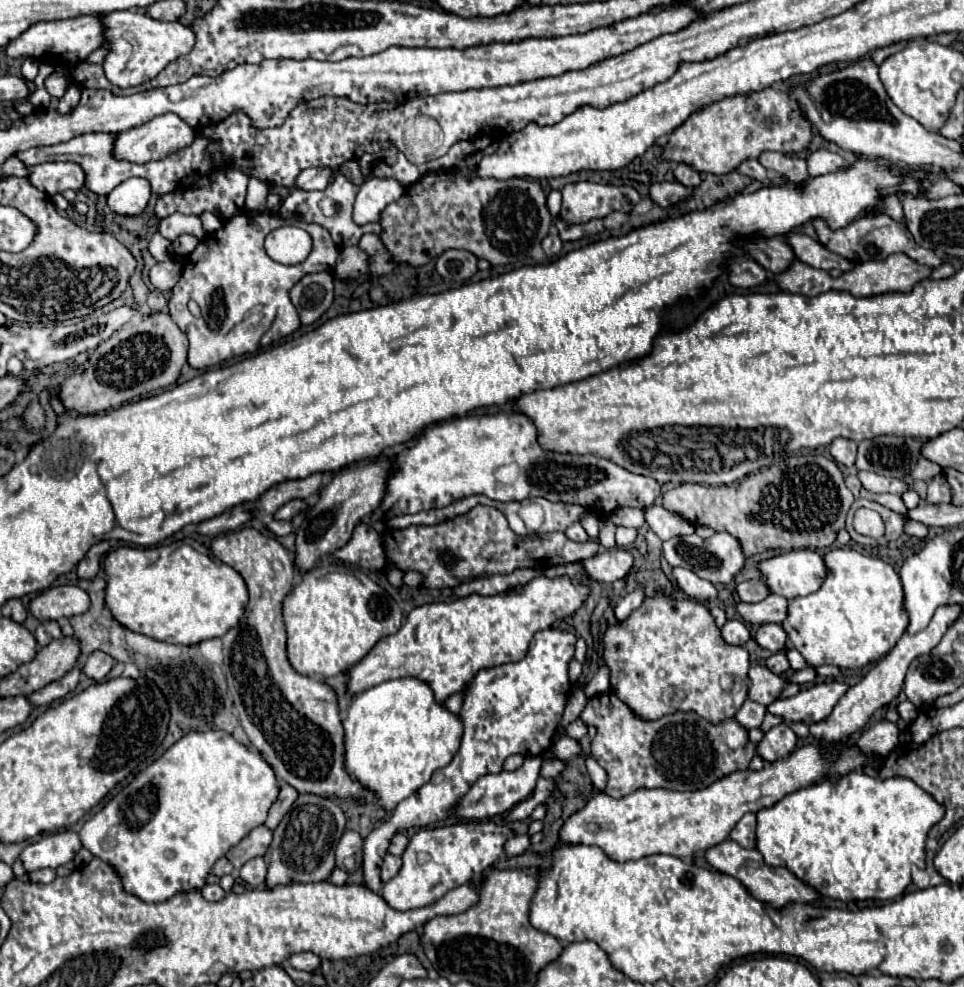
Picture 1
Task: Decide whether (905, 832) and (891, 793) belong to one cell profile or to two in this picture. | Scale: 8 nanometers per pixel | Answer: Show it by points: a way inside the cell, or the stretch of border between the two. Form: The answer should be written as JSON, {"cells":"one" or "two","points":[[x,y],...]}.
{"cells":"one","points":[[896,814]]}

